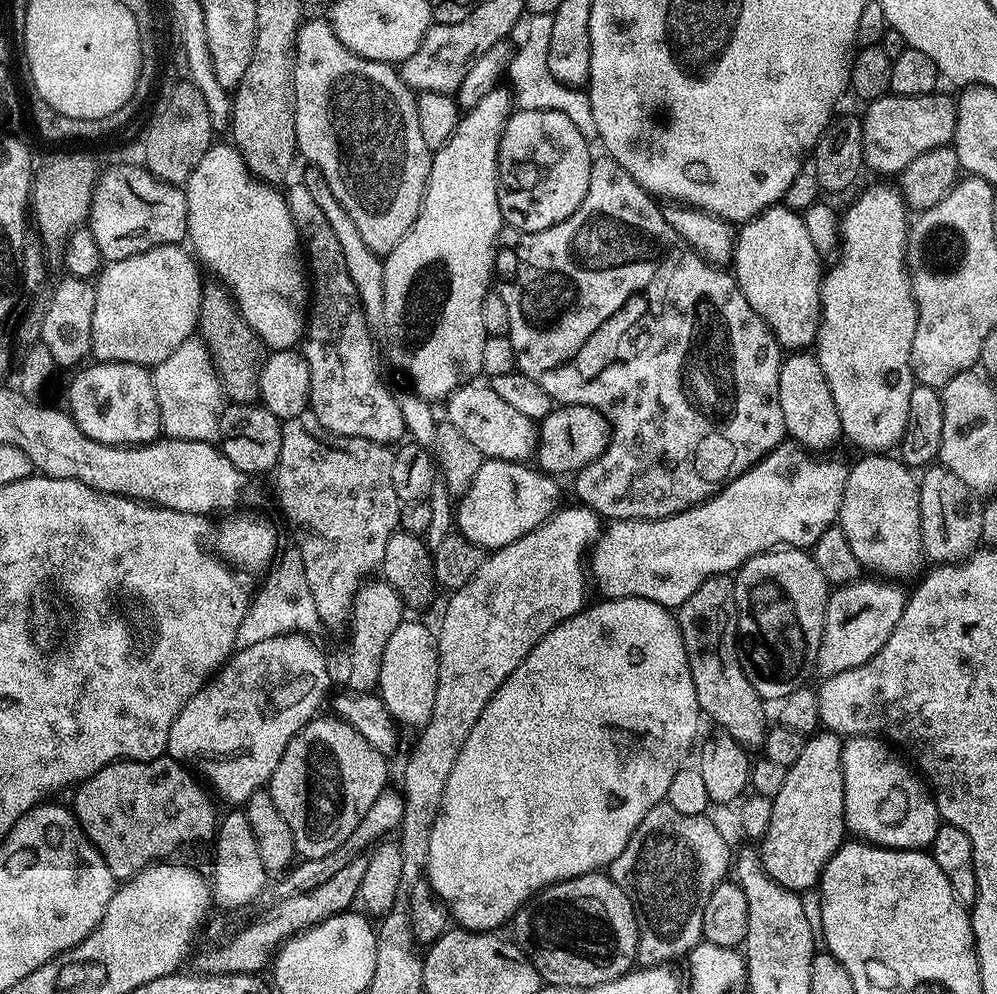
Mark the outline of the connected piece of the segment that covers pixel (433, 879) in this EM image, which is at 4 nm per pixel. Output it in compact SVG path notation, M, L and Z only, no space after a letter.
M633 596L621 600L601 599L599 603L593 608L592 605L585 607L583 612L552 628L535 644L530 654L526 654L514 674L498 686L494 698L486 702L486 710L478 714L478 722L474 722L474 730L470 730L470 738L466 738L458 760L454 762L454 770L450 770L450 778L446 778L442 804L430 830L426 883L436 893L437 900L446 906L451 919L469 932L500 930L537 892L587 872L607 869L618 854L626 850L626 842L630 842L642 818L646 818L656 804L665 803L670 782L685 763L684 755L691 750L692 743L693 748L697 743L696 731L700 728L702 713L694 694L694 678L690 674L677 617L661 604Z

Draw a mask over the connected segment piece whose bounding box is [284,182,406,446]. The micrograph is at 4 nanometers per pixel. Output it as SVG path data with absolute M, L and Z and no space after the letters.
M296 182L286 188L284 200L288 204L290 218L294 218L306 257L306 268L314 281L314 295L310 300L302 337L302 351L310 366L310 410L327 432L395 445L406 436L402 410L398 410L393 389L388 389L380 377L382 356L377 341L376 344L372 341L372 332L368 329L370 320L364 314L364 304L346 270L342 245L338 243L326 214L322 214L320 207L314 203L314 197L304 183Z

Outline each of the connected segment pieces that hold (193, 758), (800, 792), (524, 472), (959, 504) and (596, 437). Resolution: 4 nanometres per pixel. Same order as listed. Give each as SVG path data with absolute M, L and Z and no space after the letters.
M289 634L263 639L262 642L257 642L248 649L237 651L229 659L228 663L216 673L214 679L205 684L202 690L198 690L198 694L194 694L194 698L190 698L190 702L186 706L182 706L178 718L174 718L174 726L170 726L167 755L171 756L172 759L178 761L180 764L187 765L193 773L203 777L210 785L210 788L210 783L212 783L213 789L211 788L211 791L217 797L220 795L228 803L228 806L242 806L248 801L250 794L261 791L267 785L268 780L272 777L274 770L278 766L278 762L282 758L282 754L286 750L286 746L290 742L290 738L294 738L294 734L301 732L307 726L309 720L313 719L321 711L321 709L319 710L320 703L323 702L324 695L327 692L328 660L324 657L323 650L312 641L312 638L304 634Z
M820 730L807 737L798 762L788 767L786 782L782 782L782 790L778 790L778 794L771 797L770 826L759 841L758 859L761 869L770 879L792 892L803 894L815 889L819 885L826 862L840 849L841 844L845 843L841 747L841 737L834 732Z
M485 459L478 474L474 474L474 482L470 482L470 490L466 490L455 505L454 524L459 535L481 550L495 550L518 542L518 538L552 519L552 513L562 504L560 488L551 475L528 467L532 466L515 460Z
M932 466L924 474L918 480L918 531L924 543L923 555L936 560L932 562L937 565L967 560L981 543L981 501L948 468Z
M585 404L556 406L547 418L539 421L538 449L534 460L545 473L575 474L590 462L597 460L607 450L611 438L612 425L597 408Z

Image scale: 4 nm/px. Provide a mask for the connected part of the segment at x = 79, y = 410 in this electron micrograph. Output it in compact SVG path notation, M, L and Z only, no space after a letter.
M92 362L89 368L81 367L68 384L68 405L73 422L90 438L103 444L150 444L161 435L160 411L152 385L152 373L142 364L109 364Z

